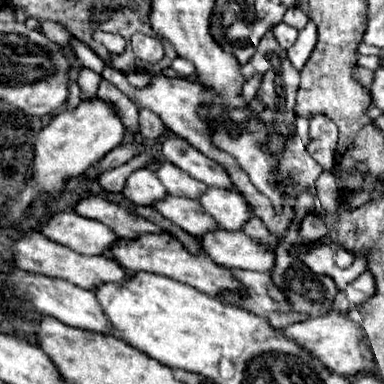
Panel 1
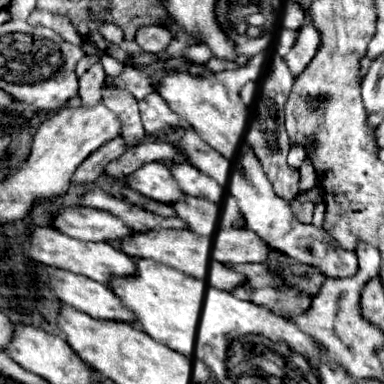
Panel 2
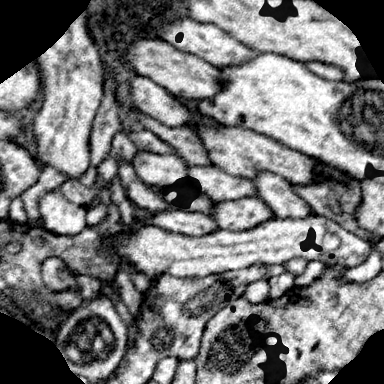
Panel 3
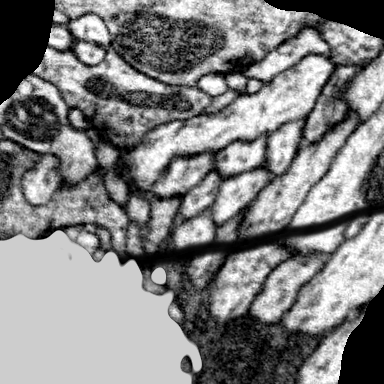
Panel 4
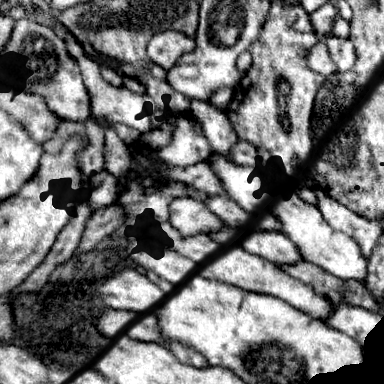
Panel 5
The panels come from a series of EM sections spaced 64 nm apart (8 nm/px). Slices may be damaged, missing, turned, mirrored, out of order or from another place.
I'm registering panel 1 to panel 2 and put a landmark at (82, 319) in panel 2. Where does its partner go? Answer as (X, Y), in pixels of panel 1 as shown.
(77, 337)

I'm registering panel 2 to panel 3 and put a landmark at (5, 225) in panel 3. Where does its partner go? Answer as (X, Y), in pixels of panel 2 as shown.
(90, 44)

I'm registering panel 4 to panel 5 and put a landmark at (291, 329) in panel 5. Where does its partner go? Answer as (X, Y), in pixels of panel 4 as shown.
(369, 146)

